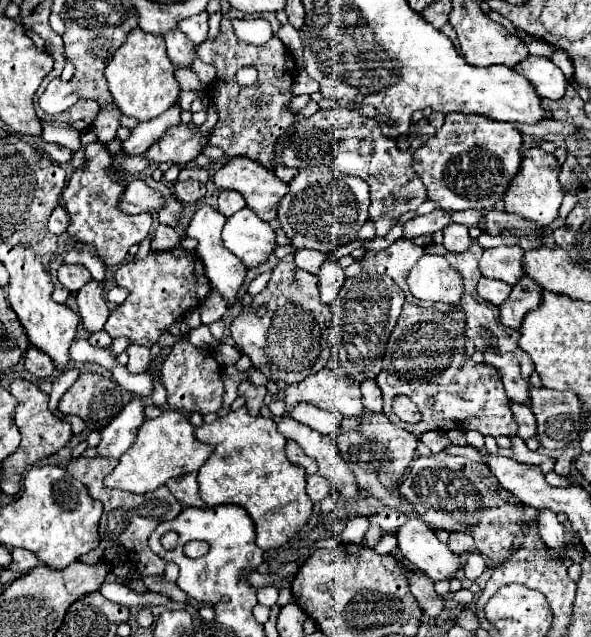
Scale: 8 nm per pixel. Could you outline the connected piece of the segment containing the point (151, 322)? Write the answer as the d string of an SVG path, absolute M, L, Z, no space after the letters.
M150 251L146 259L136 263L120 265L116 271L116 283L130 291L128 299L110 311L104 331L116 337L128 337L136 345L154 345L160 331L164 331L174 321L182 319L186 311L200 305L210 291L208 277L198 257L172 257L166 251Z

